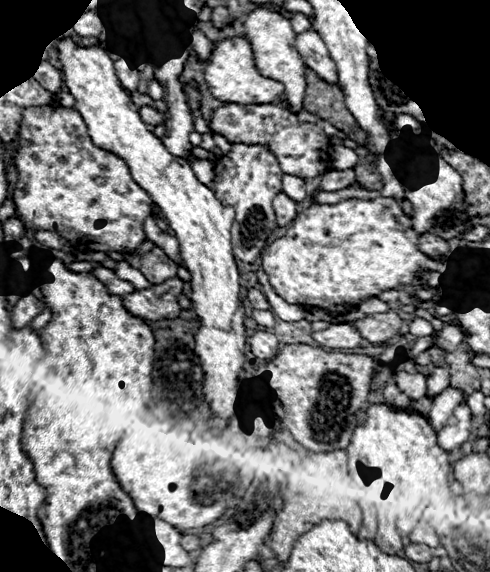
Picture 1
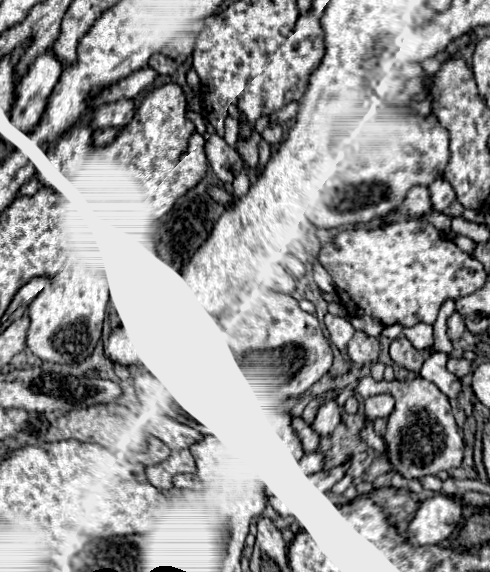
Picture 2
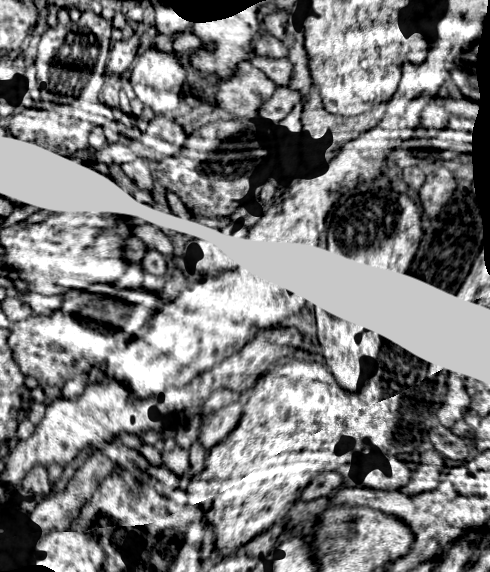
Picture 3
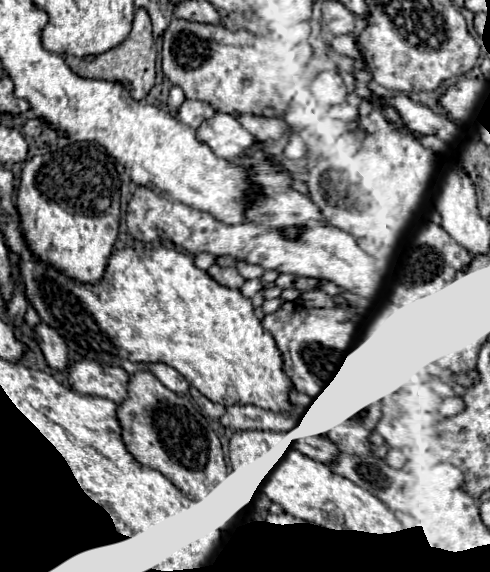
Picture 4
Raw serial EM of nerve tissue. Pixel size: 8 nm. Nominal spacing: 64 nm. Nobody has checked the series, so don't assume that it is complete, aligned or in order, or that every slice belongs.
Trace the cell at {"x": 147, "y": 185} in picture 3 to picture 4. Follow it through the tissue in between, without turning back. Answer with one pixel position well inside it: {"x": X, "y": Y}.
{"x": 329, "y": 92}

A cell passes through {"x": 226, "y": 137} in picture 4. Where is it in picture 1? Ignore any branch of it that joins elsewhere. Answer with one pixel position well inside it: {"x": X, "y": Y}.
{"x": 262, "y": 345}

